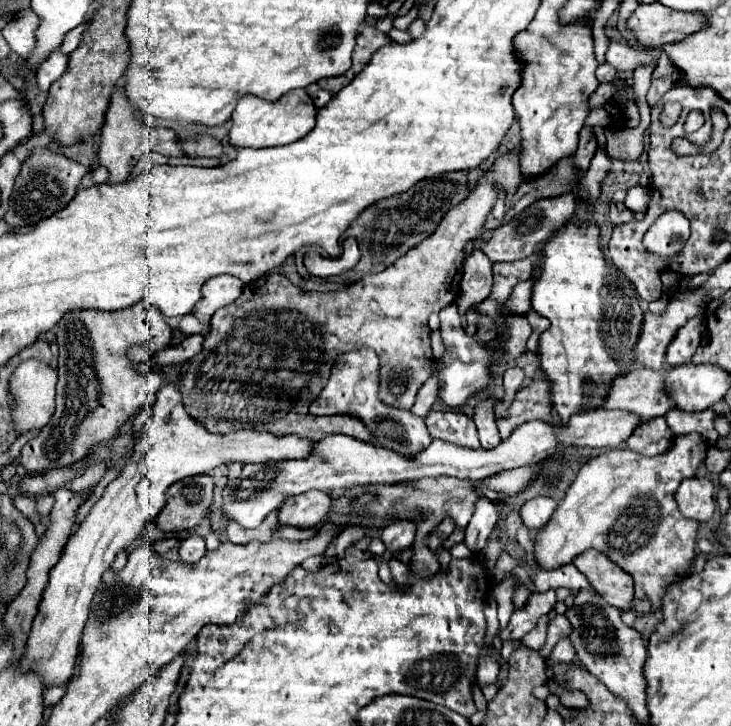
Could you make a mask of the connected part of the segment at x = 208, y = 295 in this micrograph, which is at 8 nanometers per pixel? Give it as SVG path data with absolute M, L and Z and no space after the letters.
M217 275L211 277L205 285L203 285L203 297L199 299L199 303L195 305L193 313L199 321L209 323L213 313L225 305L231 305L233 301L237 301L243 293L243 281L233 277L233 275Z

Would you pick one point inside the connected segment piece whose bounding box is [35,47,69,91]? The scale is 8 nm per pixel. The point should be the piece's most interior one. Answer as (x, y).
(48, 71)

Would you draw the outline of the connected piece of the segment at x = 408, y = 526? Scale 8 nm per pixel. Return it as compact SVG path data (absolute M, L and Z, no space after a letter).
M397 519L391 525L387 525L381 533L381 539L385 541L389 551L399 551L405 547L411 547L417 533L417 525L409 519Z

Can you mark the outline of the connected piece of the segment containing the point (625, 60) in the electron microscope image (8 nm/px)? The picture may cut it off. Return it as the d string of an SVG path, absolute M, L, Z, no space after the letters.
M611 41L605 57L617 71L625 71L625 69L633 71L637 67L653 65L661 57L661 53L663 47L647 51L647 49L635 49L627 41Z

